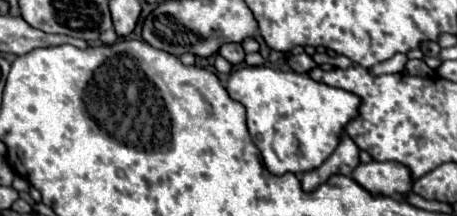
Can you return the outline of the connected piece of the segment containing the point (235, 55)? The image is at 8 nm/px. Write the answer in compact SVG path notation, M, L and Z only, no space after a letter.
M227 42L227 44L223 44L223 46L219 48L219 54L221 54L225 60L229 60L233 66L241 64L243 58L245 58L245 52L243 52L241 44L235 44L235 42Z

